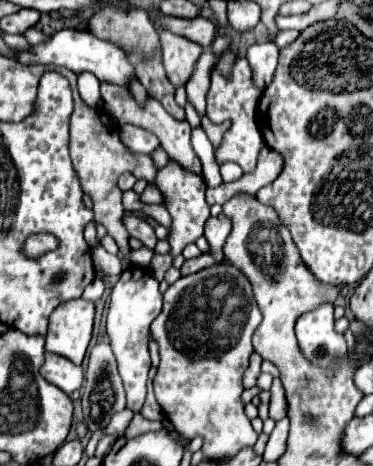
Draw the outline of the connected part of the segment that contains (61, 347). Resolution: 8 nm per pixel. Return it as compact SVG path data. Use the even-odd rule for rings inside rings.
M84 298L60 304L50 316L46 350L82 364L94 330L94 312L94 302Z

